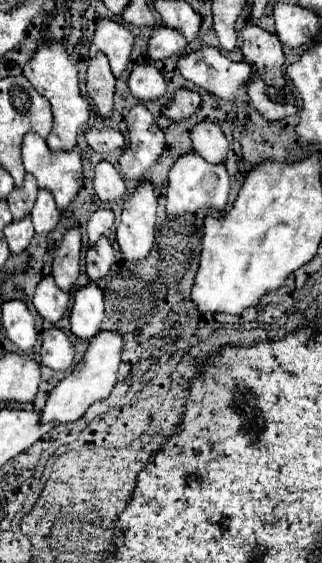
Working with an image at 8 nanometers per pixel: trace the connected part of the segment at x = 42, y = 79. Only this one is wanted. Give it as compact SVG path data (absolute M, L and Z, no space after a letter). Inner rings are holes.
M50 42L48 46L38 46L34 58L28 60L28 64L24 66L24 76L52 104L54 128L52 128L52 132L50 132L50 136L46 140L48 148L54 150L54 152L76 148L78 146L78 132L90 120L90 106L80 96L78 72L74 68L74 64L68 60L66 50L56 42Z

